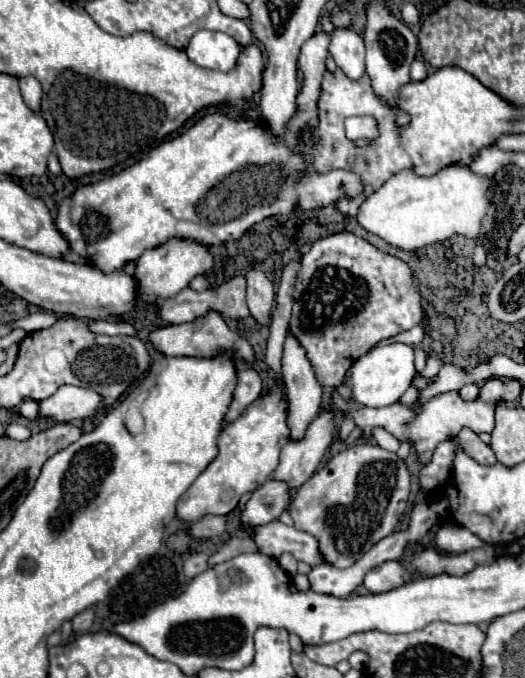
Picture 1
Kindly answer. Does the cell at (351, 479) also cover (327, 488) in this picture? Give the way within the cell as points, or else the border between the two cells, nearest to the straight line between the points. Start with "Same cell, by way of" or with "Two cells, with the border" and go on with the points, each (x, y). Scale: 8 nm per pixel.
Same cell, by way of (341, 492)

